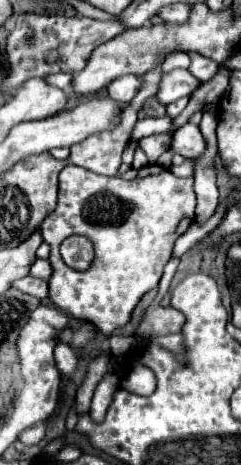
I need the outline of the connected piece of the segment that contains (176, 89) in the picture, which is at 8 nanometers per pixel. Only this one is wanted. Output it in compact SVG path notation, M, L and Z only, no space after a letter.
M175 69L167 75L163 75L157 97L163 105L169 105L185 95L191 95L199 85L201 85L201 81L197 81L197 77L193 77L187 69Z

